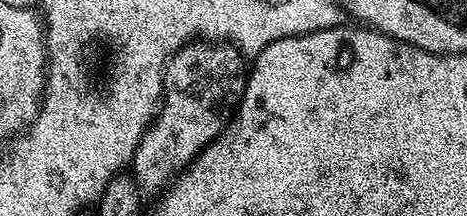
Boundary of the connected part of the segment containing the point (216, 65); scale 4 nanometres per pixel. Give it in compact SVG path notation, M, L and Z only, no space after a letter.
M194 41L170 57L161 110L143 133L131 164L132 177L146 196L168 188L195 156L221 135L241 104L246 78L246 56L228 43Z

